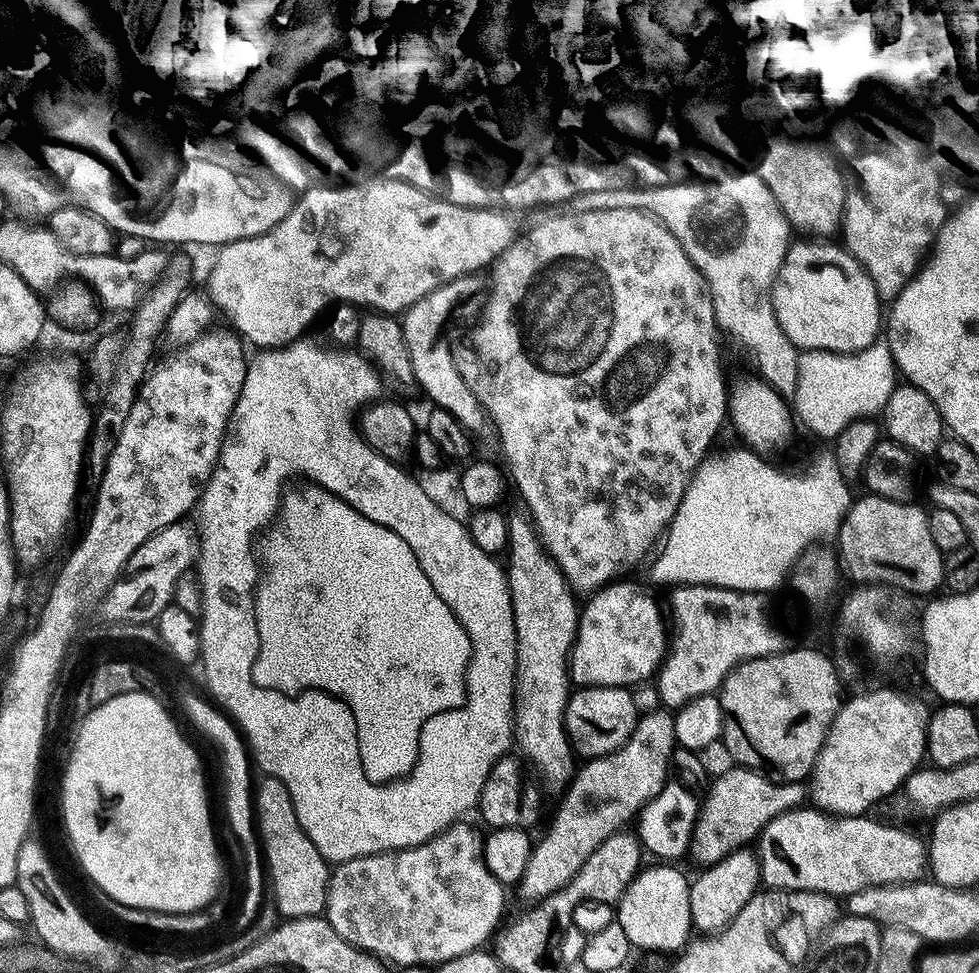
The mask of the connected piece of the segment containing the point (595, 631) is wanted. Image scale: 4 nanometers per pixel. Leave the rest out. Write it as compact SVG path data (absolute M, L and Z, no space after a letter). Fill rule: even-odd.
M620 583L605 584L587 597L588 605L583 605L576 637L572 643L572 655L568 658L568 675L573 685L628 688L632 684L642 683L643 680L651 681L668 655L670 628L666 623L665 609L664 612L660 609L659 602L642 585Z

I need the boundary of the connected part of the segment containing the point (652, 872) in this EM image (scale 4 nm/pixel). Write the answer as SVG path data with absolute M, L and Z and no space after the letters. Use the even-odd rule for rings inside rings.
M655 863L636 873L616 905L614 918L624 929L631 947L650 952L681 951L693 933L690 914L691 883L675 865Z

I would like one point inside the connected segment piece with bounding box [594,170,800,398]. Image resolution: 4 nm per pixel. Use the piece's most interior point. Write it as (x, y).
(732, 228)

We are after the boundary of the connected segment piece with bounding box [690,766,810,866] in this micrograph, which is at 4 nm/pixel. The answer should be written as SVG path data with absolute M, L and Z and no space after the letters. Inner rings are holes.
M739 766L731 767L712 785L707 785L708 797L703 797L696 817L690 856L693 856L700 866L717 864L737 848L751 845L771 820L778 818L783 812L789 812L791 808L801 807L810 796L807 783L778 784L761 772Z

